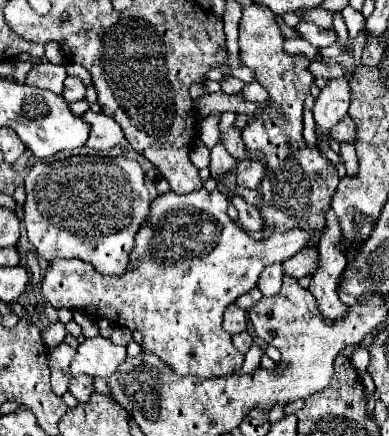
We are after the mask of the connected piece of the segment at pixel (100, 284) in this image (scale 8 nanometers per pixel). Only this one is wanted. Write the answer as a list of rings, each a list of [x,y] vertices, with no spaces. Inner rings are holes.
[[[200,189],[200,191],[194,191],[194,193],[186,193],[186,195],[180,195],[180,193],[166,193],[166,195],[160,195],[152,207],[150,207],[150,217],[148,221],[142,225],[140,233],[136,235],[136,249],[132,251],[132,269],[128,269],[128,273],[120,275],[120,277],[104,277],[100,273],[96,273],[88,263],[84,261],[76,261],[76,259],[60,259],[60,261],[54,261],[52,265],[48,265],[48,271],[44,273],[44,299],[54,305],[56,309],[60,307],[66,307],[70,311],[76,311],[76,309],[82,309],[86,311],[90,317],[94,319],[110,319],[114,325],[120,325],[120,327],[128,327],[128,329],[138,329],[142,335],[144,335],[144,353],[152,353],[152,355],[158,355],[172,371],[176,371],[178,375],[196,375],[196,377],[220,377],[220,375],[232,375],[236,369],[240,369],[242,361],[244,361],[244,355],[234,347],[232,343],[232,335],[228,335],[222,325],[220,325],[220,317],[224,313],[224,309],[236,301],[236,297],[240,297],[242,293],[246,293],[248,289],[252,289],[258,281],[258,275],[262,273],[262,269],[270,263],[282,263],[286,261],[288,257],[296,255],[300,249],[308,247],[312,243],[312,237],[314,233],[308,233],[304,229],[290,229],[286,233],[274,233],[270,239],[264,239],[264,241],[254,241],[244,229],[240,229],[228,215],[226,215],[226,209],[228,209],[228,199],[220,193],[220,191],[214,191],[214,193],[208,193],[206,189]]]

